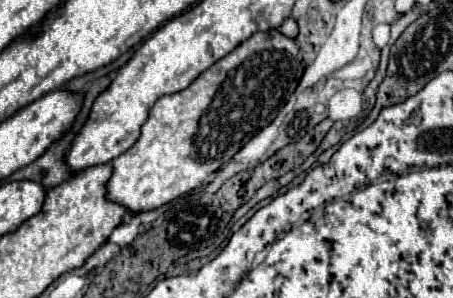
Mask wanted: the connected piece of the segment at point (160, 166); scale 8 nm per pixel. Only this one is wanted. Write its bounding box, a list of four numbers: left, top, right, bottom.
[105,29,303,213]

